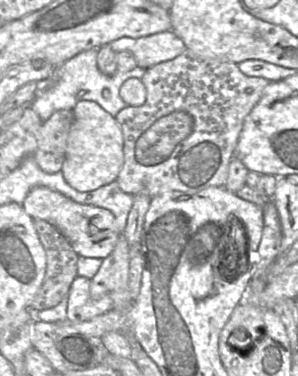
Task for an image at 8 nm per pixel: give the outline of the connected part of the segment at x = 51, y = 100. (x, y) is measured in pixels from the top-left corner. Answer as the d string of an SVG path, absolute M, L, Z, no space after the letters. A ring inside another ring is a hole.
M89 49L57 66L53 84L39 91L27 107L32 108L42 121L46 121L56 111L72 110L79 100L87 100L99 104L105 111L115 116L127 106L119 95L122 84L130 78L141 79L144 73L144 68L136 67L131 71L117 70L113 75L104 75L97 67L97 49Z

